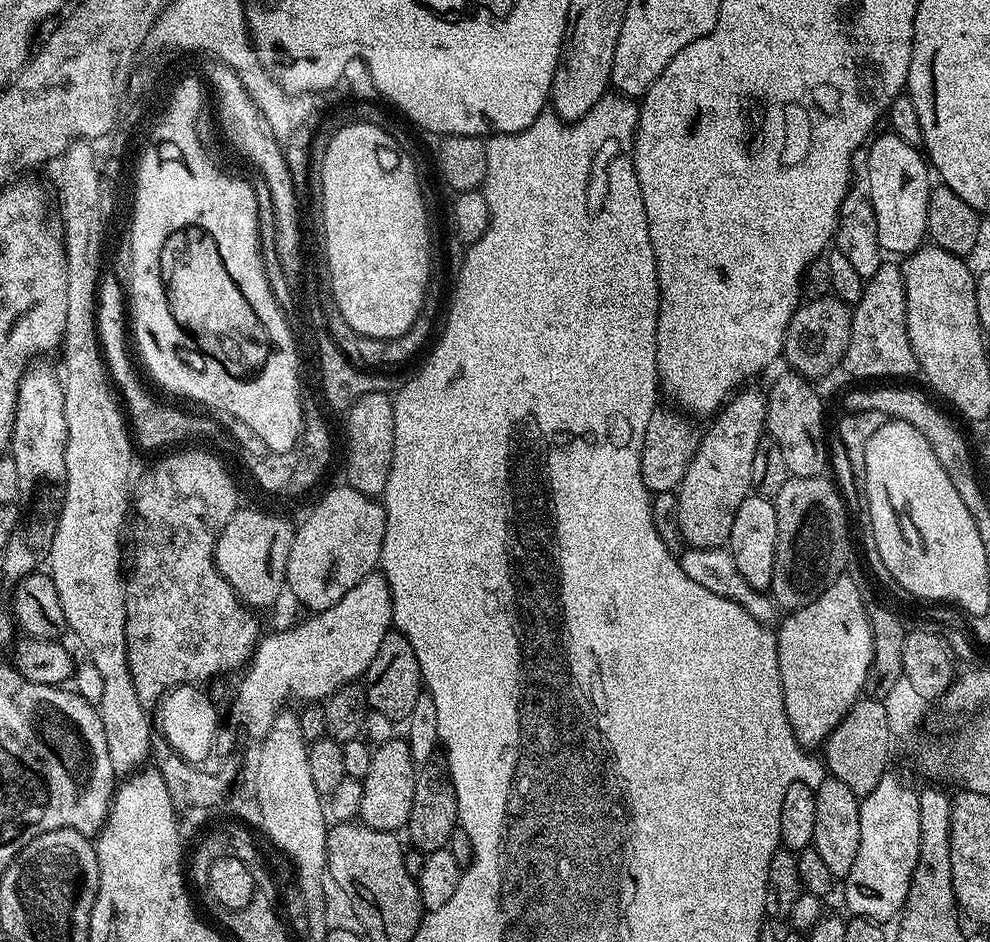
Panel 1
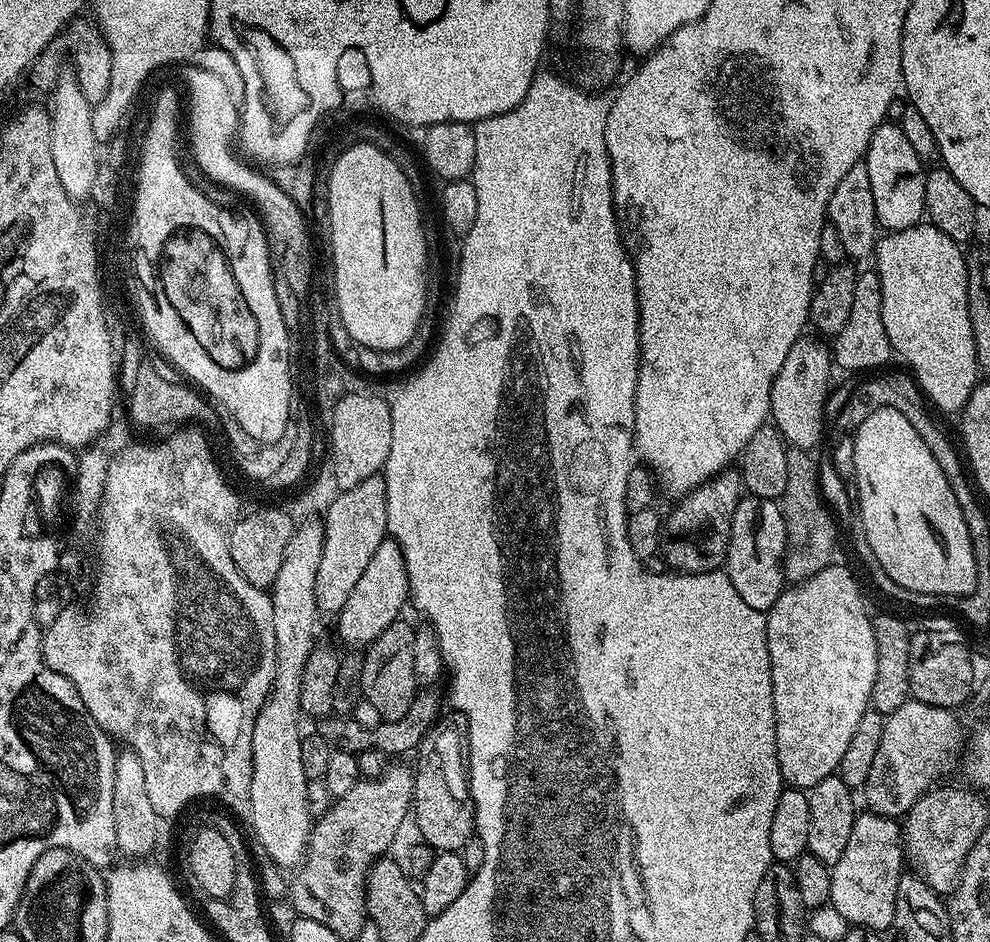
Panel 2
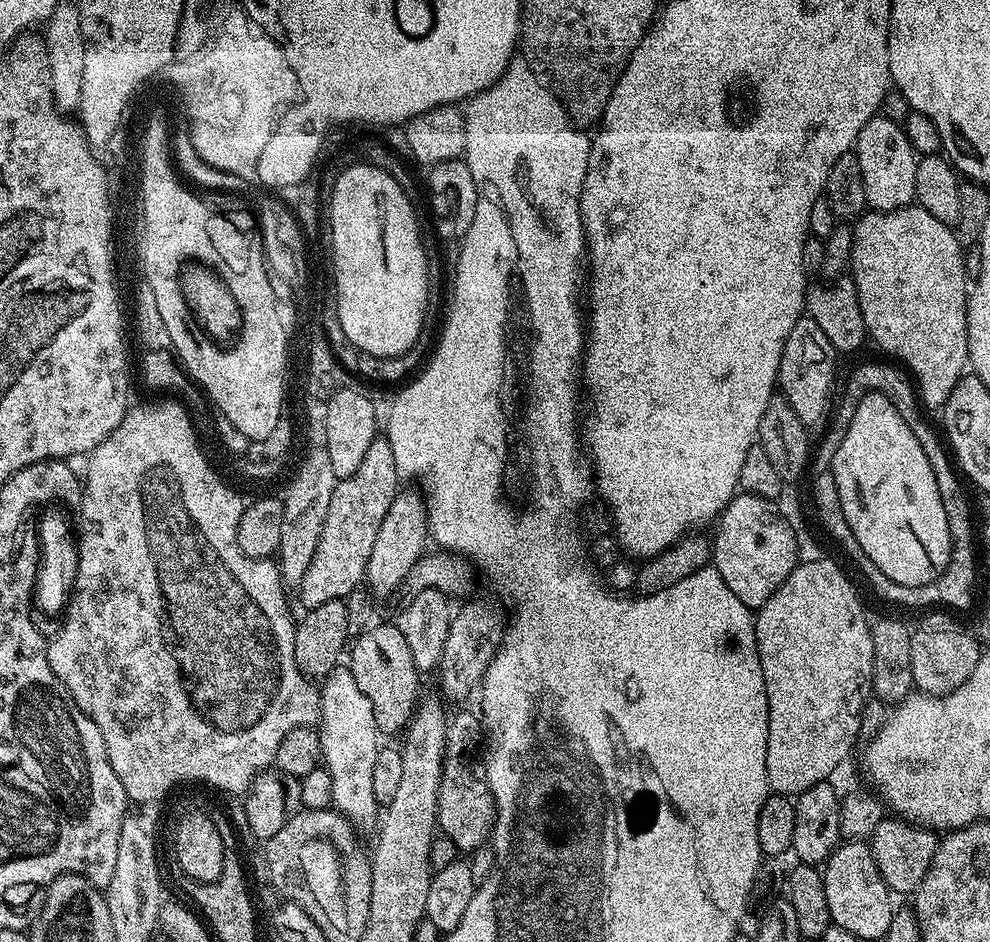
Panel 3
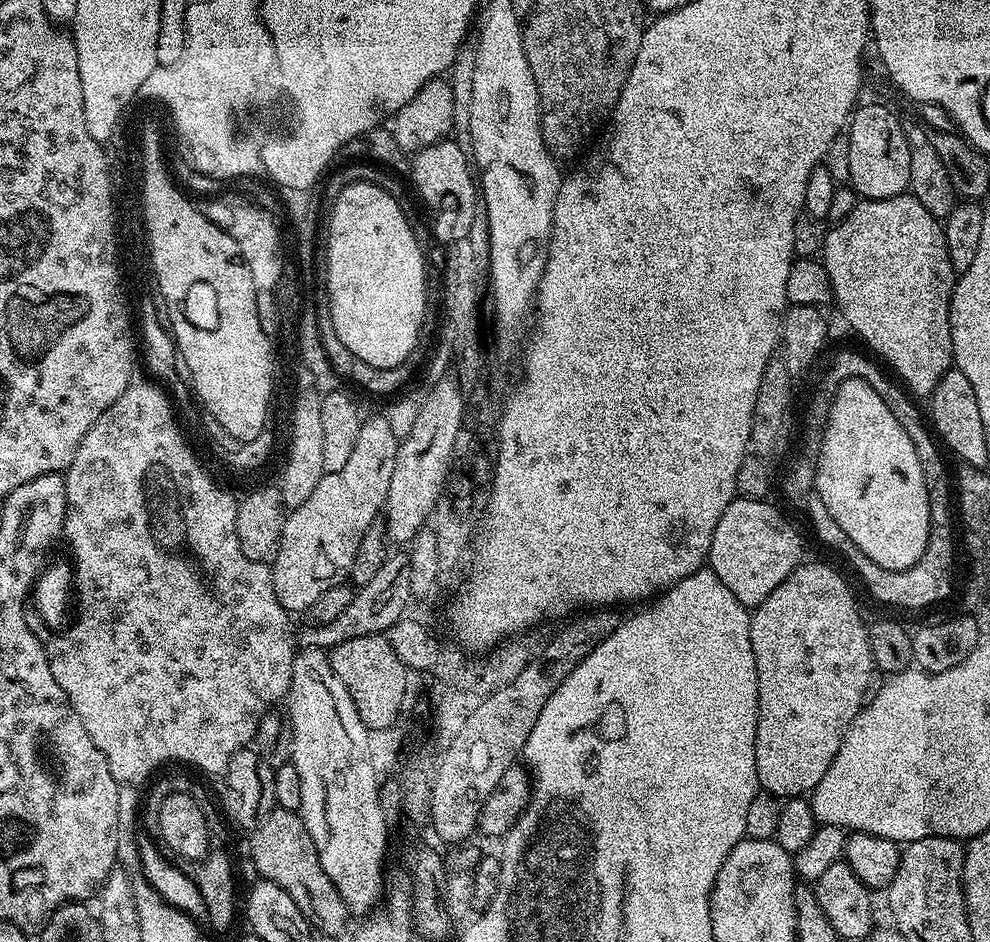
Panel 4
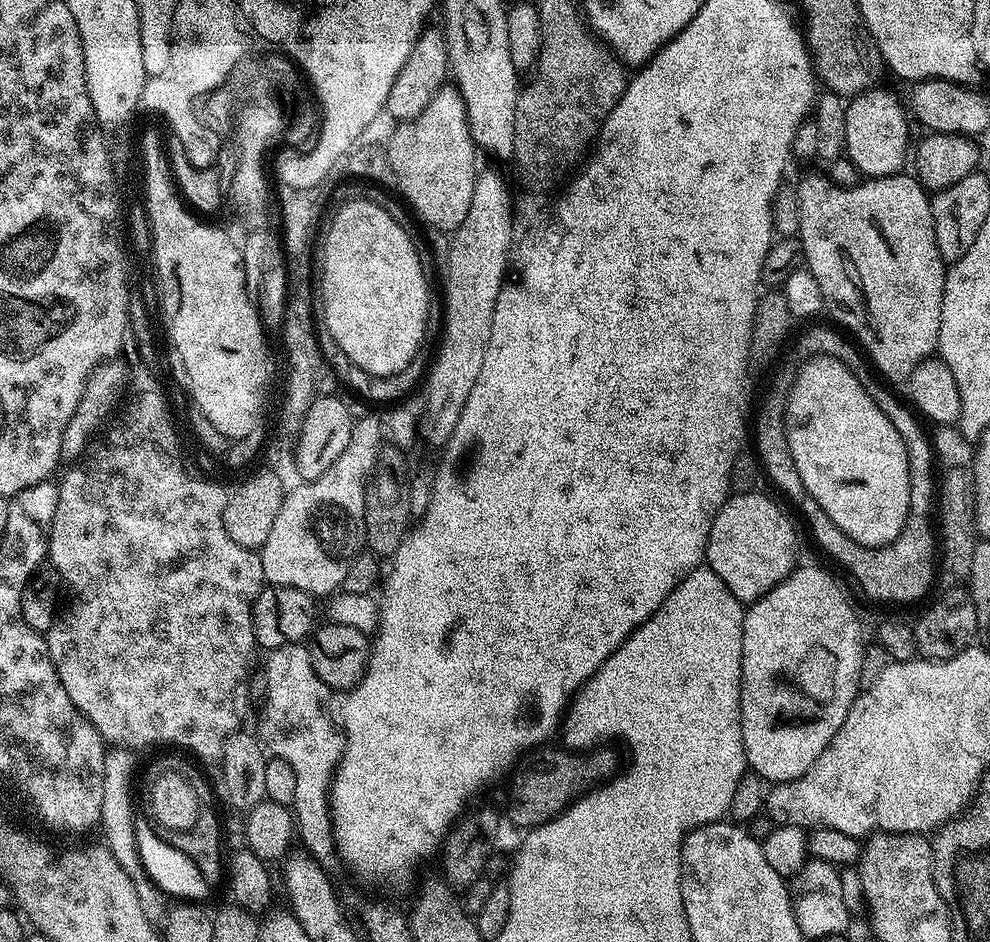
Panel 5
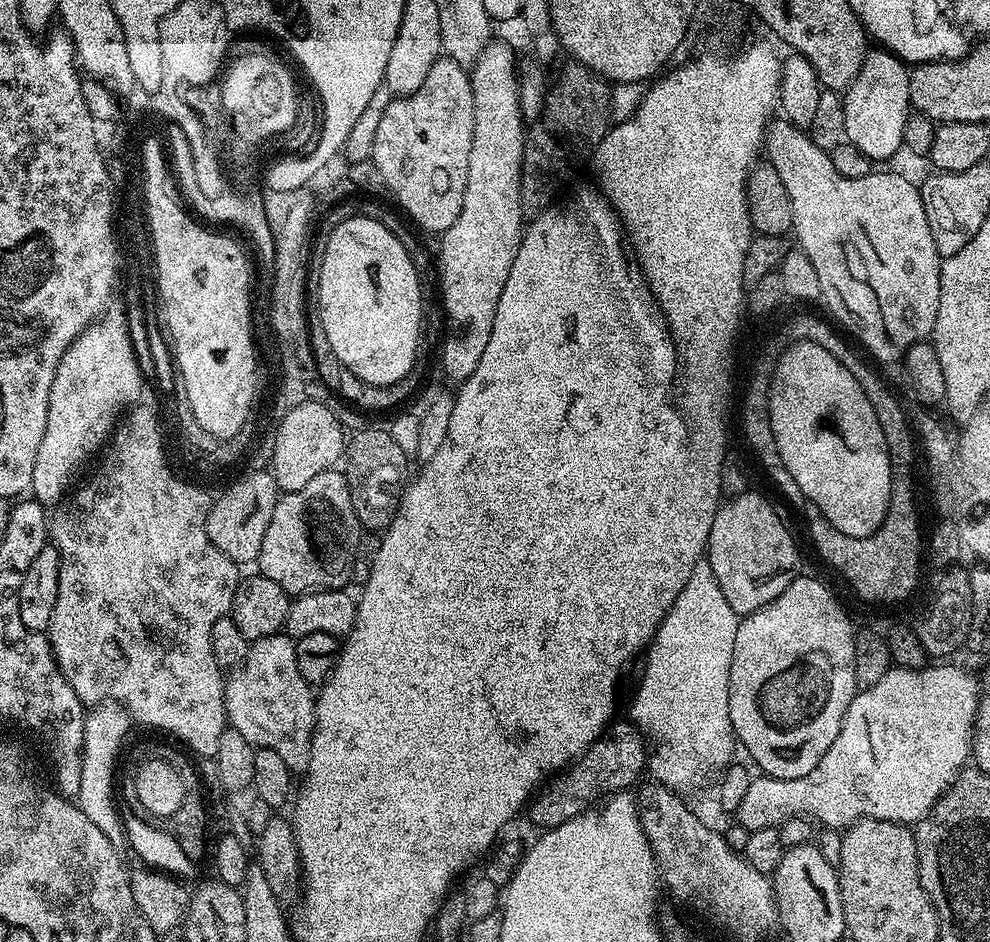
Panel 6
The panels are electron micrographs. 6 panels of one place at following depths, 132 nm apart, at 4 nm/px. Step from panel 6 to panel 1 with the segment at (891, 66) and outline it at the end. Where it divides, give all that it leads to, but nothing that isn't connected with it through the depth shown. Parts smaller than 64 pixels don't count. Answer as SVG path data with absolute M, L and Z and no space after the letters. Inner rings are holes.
M891 134L877 135L867 145L866 151L870 198L878 222L878 242L885 253L893 252L900 256L896 258L907 258L925 243L928 234L926 206L930 191L929 161L917 145L902 142L902 138Z

